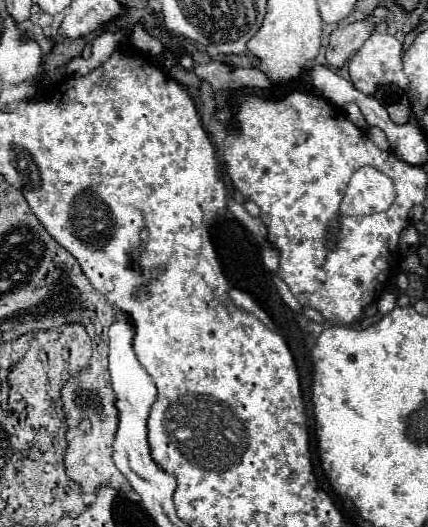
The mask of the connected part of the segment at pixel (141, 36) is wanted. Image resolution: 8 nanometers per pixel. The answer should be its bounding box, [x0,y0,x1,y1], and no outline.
[130,24,164,56]

